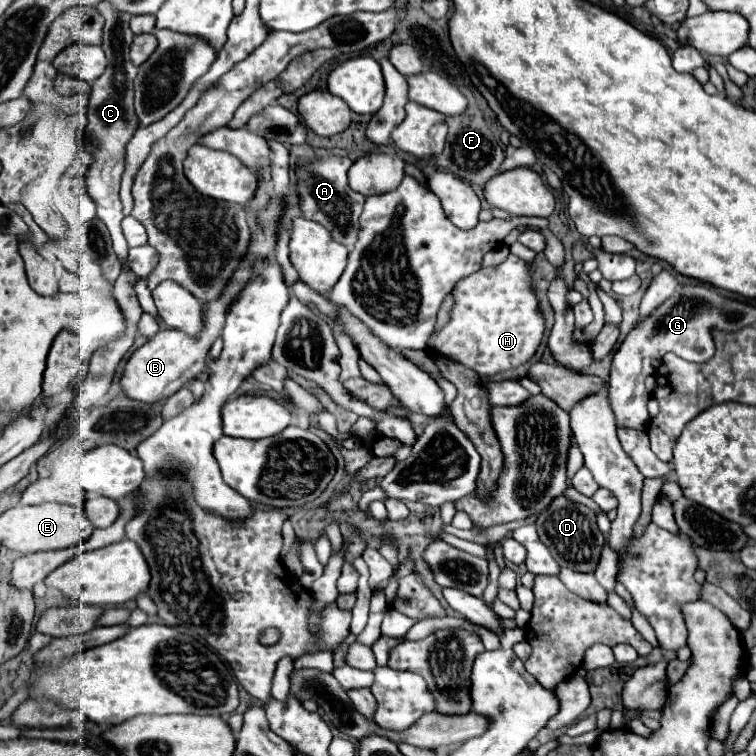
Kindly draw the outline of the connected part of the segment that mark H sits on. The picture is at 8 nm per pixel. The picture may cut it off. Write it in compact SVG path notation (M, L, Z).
M509 254L503 264L481 268L459 280L453 294L455 306L451 310L451 322L431 336L431 350L459 360L479 376L493 376L511 370L513 366L525 364L535 354L543 336L543 318L537 308L525 260Z

